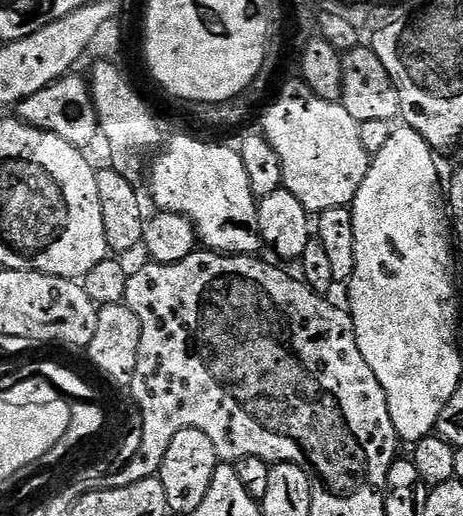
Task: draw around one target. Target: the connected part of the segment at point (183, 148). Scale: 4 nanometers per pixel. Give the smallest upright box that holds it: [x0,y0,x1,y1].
[148,135,262,255]

